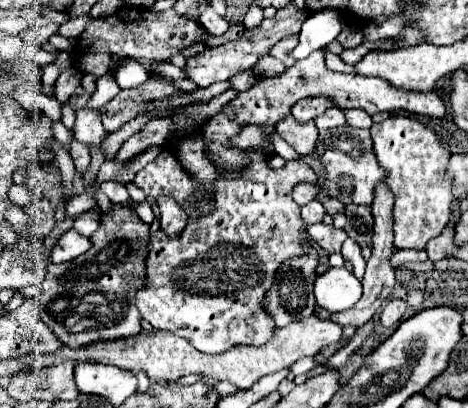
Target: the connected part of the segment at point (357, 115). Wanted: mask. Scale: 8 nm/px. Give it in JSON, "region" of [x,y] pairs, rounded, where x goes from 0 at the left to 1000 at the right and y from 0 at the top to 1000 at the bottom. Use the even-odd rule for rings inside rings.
{"region":[[[741,267],[737,287],[741,287],[741,306],[750,306],[750,311],[788,316],[797,306],[793,282],[784,272],[776,272],[776,267]]]}

